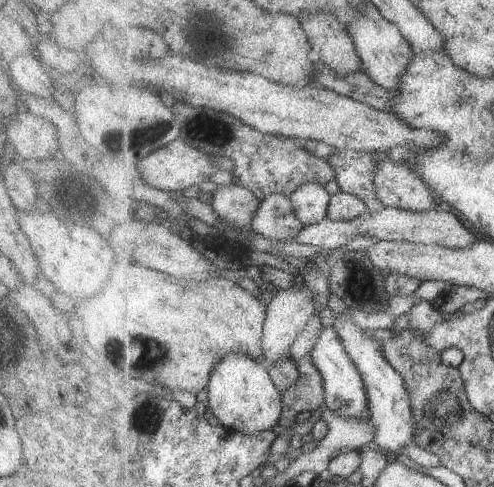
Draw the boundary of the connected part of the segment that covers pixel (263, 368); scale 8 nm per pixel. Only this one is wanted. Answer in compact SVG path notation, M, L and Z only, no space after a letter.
M231 352L215 366L208 386L208 400L207 407L226 429L249 436L268 430L281 430L281 392L271 378L269 367L251 356Z

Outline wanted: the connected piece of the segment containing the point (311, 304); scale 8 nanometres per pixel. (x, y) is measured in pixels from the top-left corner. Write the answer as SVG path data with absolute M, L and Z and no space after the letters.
M308 284L303 288L295 290L289 288L280 289L278 293L270 299L267 307L267 320L264 328L264 337L262 338L262 348L268 359L273 362L286 360L289 358L293 344L296 344L297 336L307 328L311 316L316 314L319 307L319 300L313 297Z

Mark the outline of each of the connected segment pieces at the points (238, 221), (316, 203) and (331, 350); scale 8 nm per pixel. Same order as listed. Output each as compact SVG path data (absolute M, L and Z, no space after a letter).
M234 182L227 186L217 186L210 201L214 211L233 228L251 231L253 218L261 206L254 192L237 186Z
M309 183L300 186L291 196L295 216L304 225L319 224L328 218L330 195L324 186Z
M326 328L321 332L315 348L311 350L311 356L313 356L313 362L315 366L321 370L323 374L324 386L326 390L325 405L333 410L337 416L341 418L359 418L359 416L371 415L369 410L369 394L367 394L367 388L365 388L365 380L357 368L357 364L353 362L353 358L349 356L349 352L345 350L345 344L341 340L338 332L333 328Z

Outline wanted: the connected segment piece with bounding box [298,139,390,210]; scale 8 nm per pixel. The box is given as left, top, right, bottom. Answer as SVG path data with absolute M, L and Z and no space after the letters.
M311 139L299 140L298 143L311 154L327 159L333 166L341 192L358 196L368 209L377 210L382 207L381 200L375 196L375 176L379 164L389 160L390 155L336 149L330 144Z

